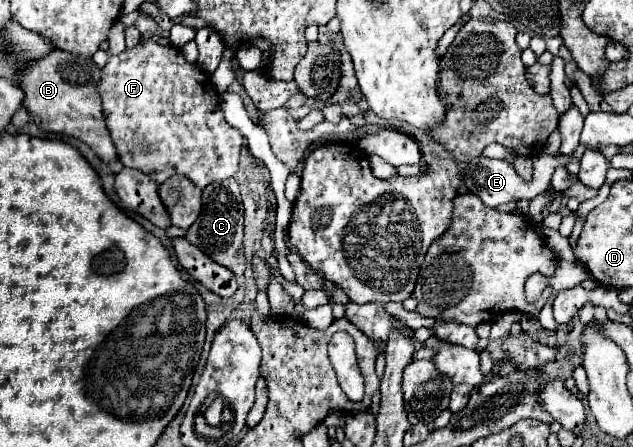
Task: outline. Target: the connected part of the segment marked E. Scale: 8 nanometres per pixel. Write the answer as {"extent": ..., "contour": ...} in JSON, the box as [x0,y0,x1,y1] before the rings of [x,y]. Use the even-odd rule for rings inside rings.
{"extent":[463,145,587,207],"contour":[[[579,145],[571,157],[561,157],[561,155],[555,155],[555,157],[553,157],[553,155],[535,156],[533,159],[534,172],[530,181],[525,181],[523,177],[519,177],[517,171],[515,171],[515,167],[513,167],[509,161],[479,157],[477,169],[475,169],[475,171],[469,171],[463,181],[465,181],[465,185],[469,187],[469,191],[475,193],[487,207],[497,207],[497,205],[501,205],[501,203],[509,203],[509,201],[533,199],[533,197],[537,197],[539,193],[543,193],[543,191],[549,187],[555,165],[565,165],[565,163],[569,163],[571,159],[581,160],[585,150],[587,150],[586,146]]]}

